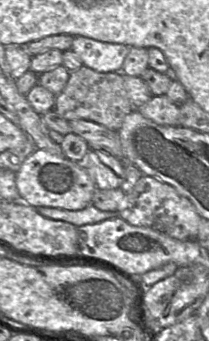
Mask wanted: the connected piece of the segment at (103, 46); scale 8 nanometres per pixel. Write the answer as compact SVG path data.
M84 36L73 37L71 49L83 65L97 72L120 72L132 46L101 42Z

